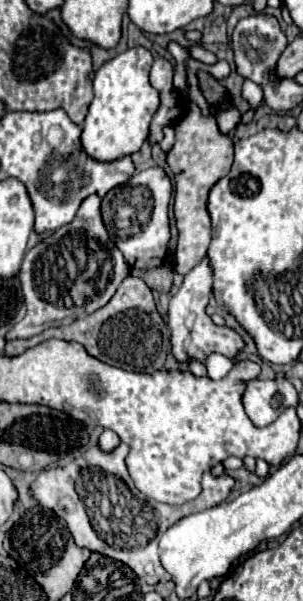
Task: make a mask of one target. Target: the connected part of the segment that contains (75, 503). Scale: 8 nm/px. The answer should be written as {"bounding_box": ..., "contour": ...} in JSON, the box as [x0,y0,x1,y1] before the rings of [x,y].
{"bounding_box":[33,442,235,584],"contour":[[[123,442],[111,454],[105,454],[95,446],[87,450],[83,458],[67,464],[65,468],[43,470],[33,484],[33,494],[41,506],[51,508],[67,522],[79,548],[87,548],[91,552],[99,552],[127,564],[147,584],[157,584],[161,580],[169,582],[171,576],[167,576],[167,570],[159,560],[159,538],[167,528],[171,528],[171,524],[179,522],[183,516],[201,512],[203,508],[213,508],[215,504],[223,502],[229,496],[235,480],[227,474],[211,476],[211,472],[203,472],[203,490],[195,500],[181,506],[161,504],[147,500],[133,486],[133,480],[125,466],[127,452],[129,448]]]}

